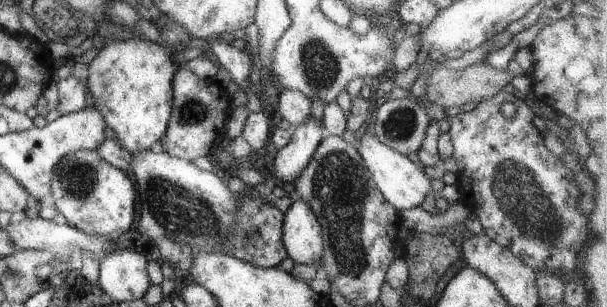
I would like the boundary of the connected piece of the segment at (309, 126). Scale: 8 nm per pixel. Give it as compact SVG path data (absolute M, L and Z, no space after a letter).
M310 115L306 122L291 129L291 140L278 150L274 157L273 171L279 184L292 190L296 176L312 160L318 144L326 137L323 124Z

